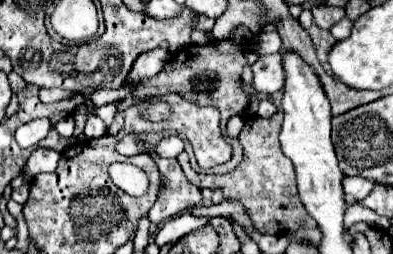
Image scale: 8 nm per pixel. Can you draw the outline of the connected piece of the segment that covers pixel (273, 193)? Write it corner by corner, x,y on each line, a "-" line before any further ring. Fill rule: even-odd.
277,110
271,118
251,116
245,122
245,128
239,134
239,140
245,148
243,162
229,174
197,174
191,164
187,152
177,156
185,176
199,188
221,188
225,198
237,198
247,214
251,216
255,228
261,234
283,234
287,230
299,228
317,228
315,220
305,212
297,186
295,186
295,170
291,160
281,152
279,146
279,130
281,130
281,110

